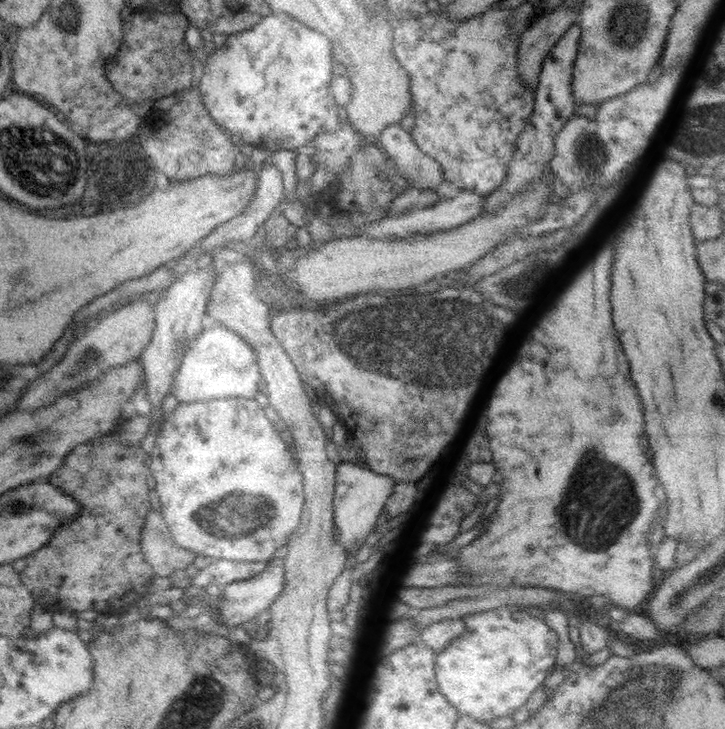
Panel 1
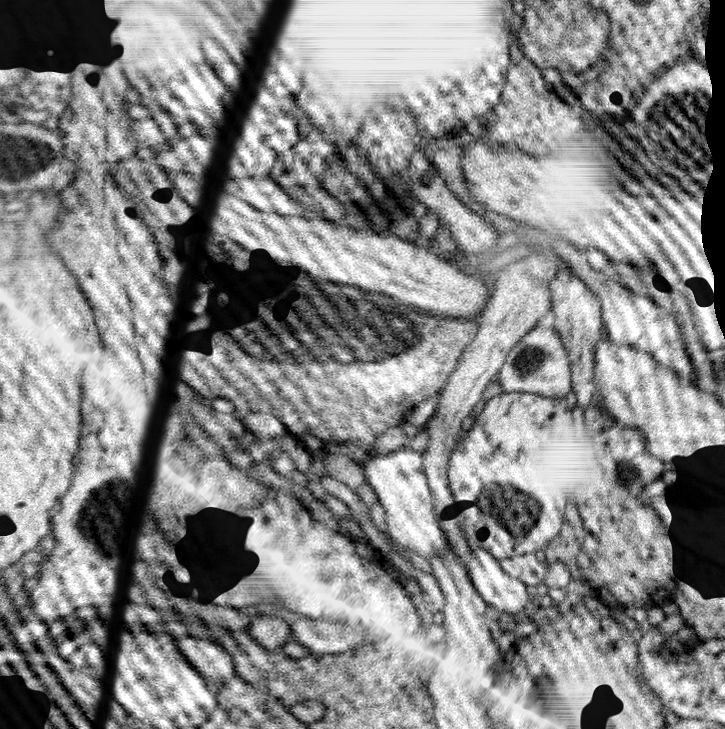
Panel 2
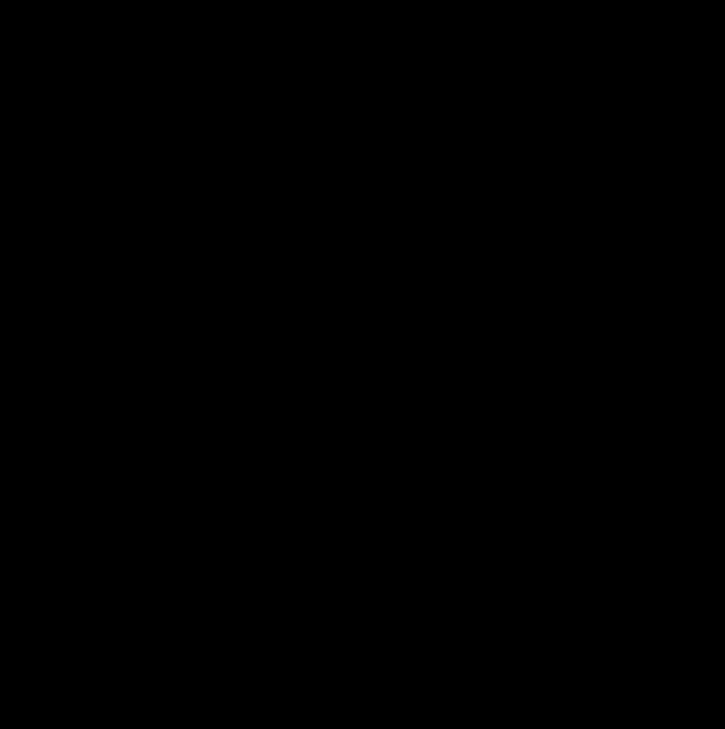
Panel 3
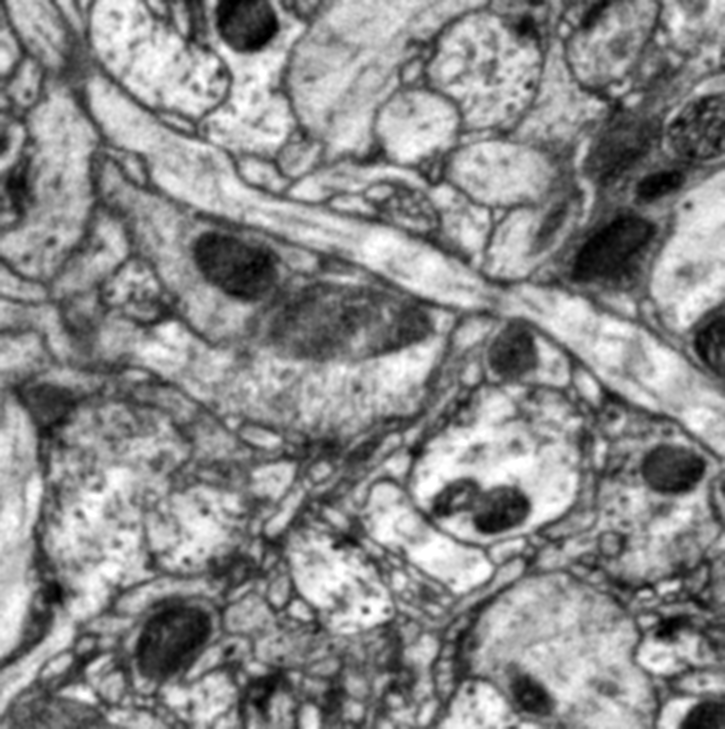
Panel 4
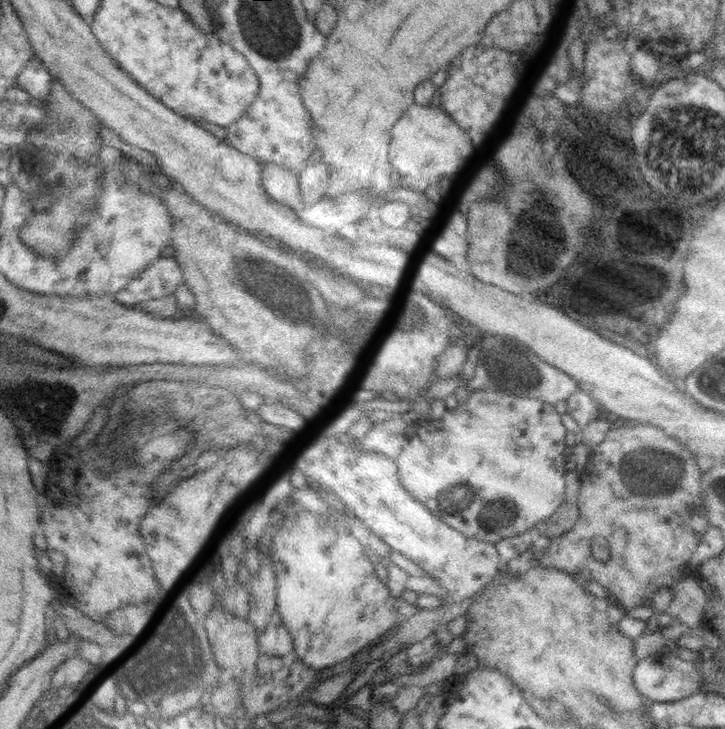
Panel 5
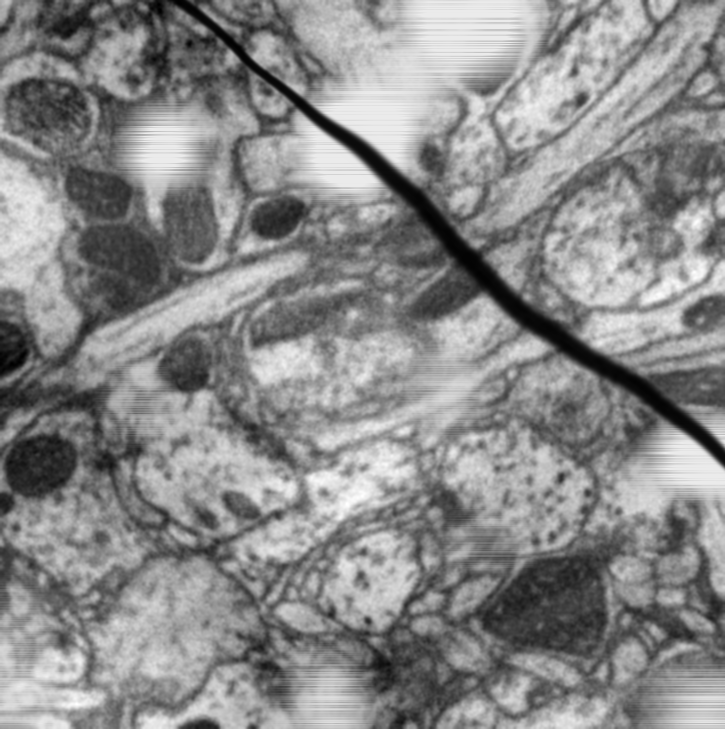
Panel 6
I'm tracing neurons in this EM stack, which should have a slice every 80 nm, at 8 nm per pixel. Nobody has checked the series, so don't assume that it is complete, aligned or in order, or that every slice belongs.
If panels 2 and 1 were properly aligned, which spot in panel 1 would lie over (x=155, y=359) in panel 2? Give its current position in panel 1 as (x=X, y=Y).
(x=561, y=335)

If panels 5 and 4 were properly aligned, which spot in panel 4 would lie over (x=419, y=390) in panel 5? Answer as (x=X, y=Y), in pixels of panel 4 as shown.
(x=425, y=402)

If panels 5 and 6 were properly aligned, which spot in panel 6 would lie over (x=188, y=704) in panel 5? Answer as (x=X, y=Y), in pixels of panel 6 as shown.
(x=512, y=658)

